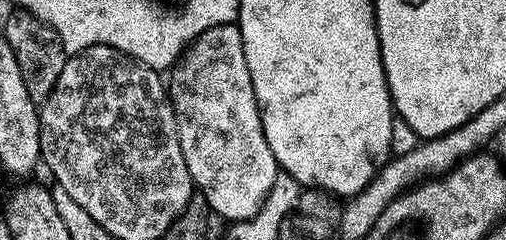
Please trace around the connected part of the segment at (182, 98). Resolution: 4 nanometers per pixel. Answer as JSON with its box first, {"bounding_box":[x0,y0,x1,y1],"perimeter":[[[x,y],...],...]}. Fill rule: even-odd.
{"bounding_box":[169,23,281,223],"perimeter":[[[235,23],[213,25],[213,29],[205,29],[205,33],[196,37],[169,72],[169,94],[177,121],[177,137],[181,141],[181,157],[185,157],[194,190],[205,197],[218,218],[220,215],[231,223],[253,218],[273,189],[281,168],[269,149],[269,141],[265,141],[249,65],[245,65],[243,38]]]}

